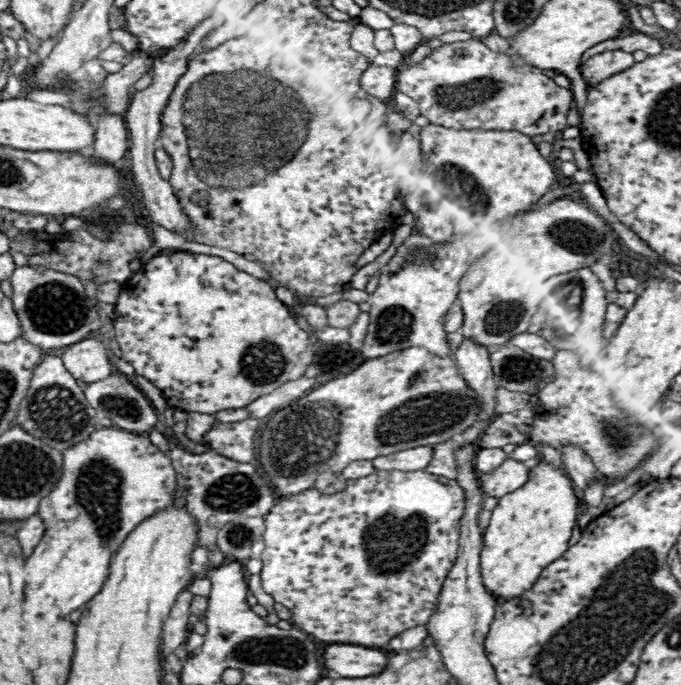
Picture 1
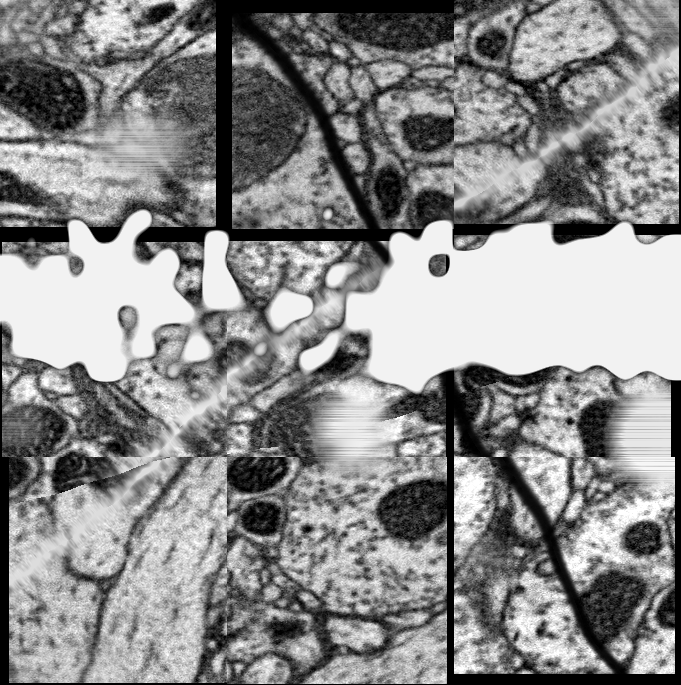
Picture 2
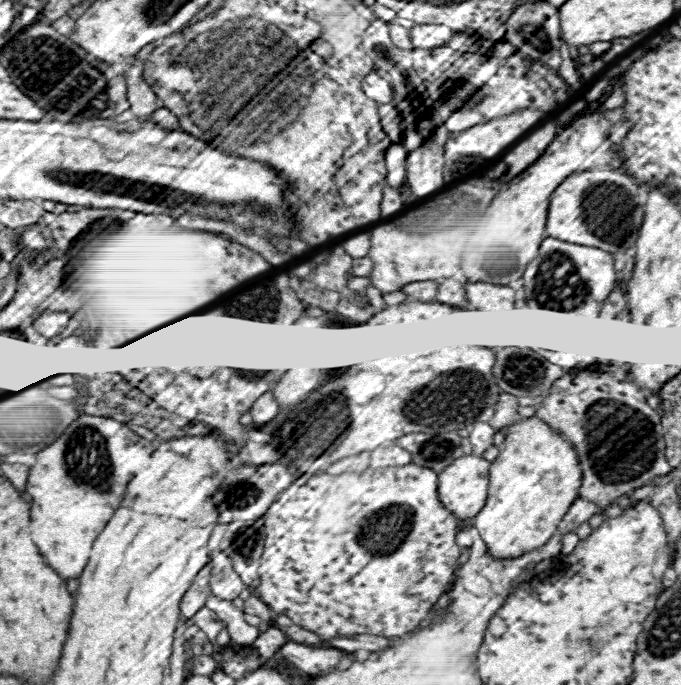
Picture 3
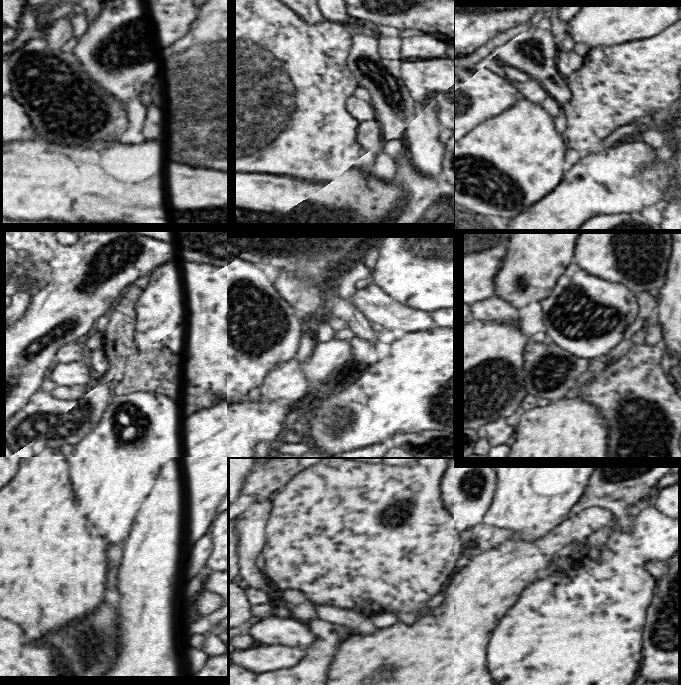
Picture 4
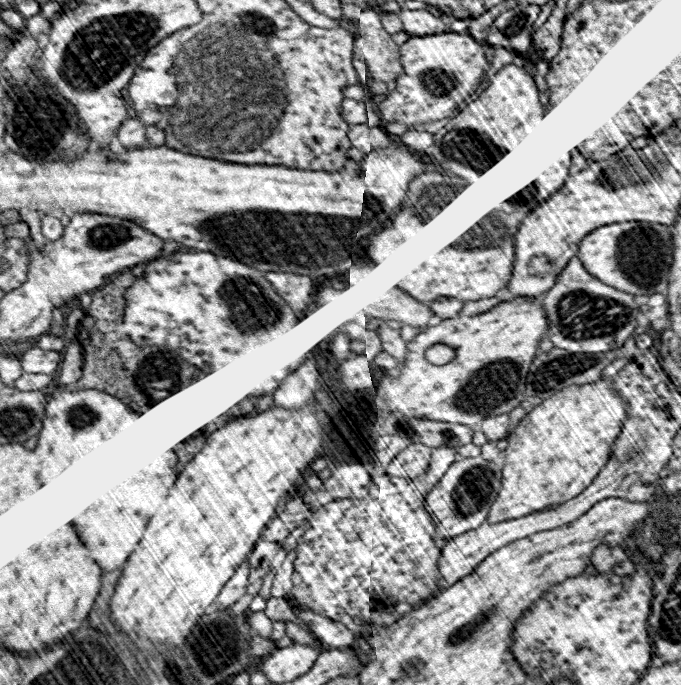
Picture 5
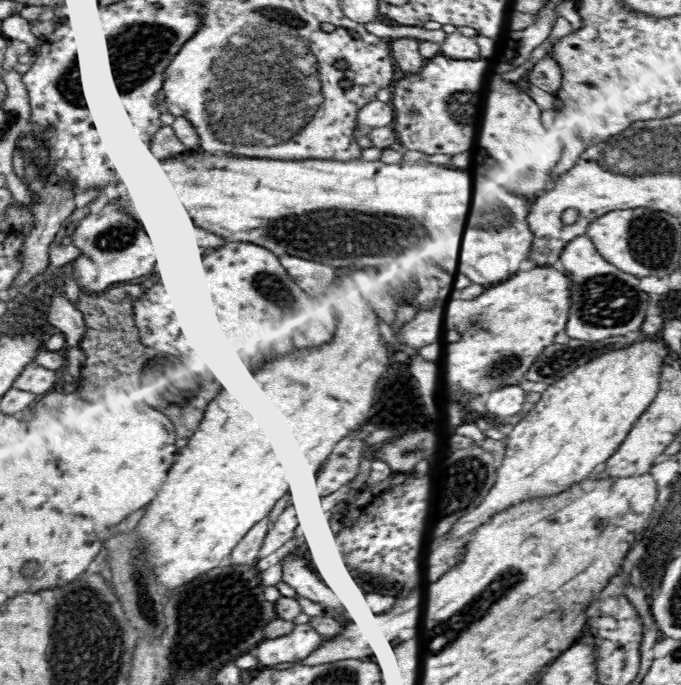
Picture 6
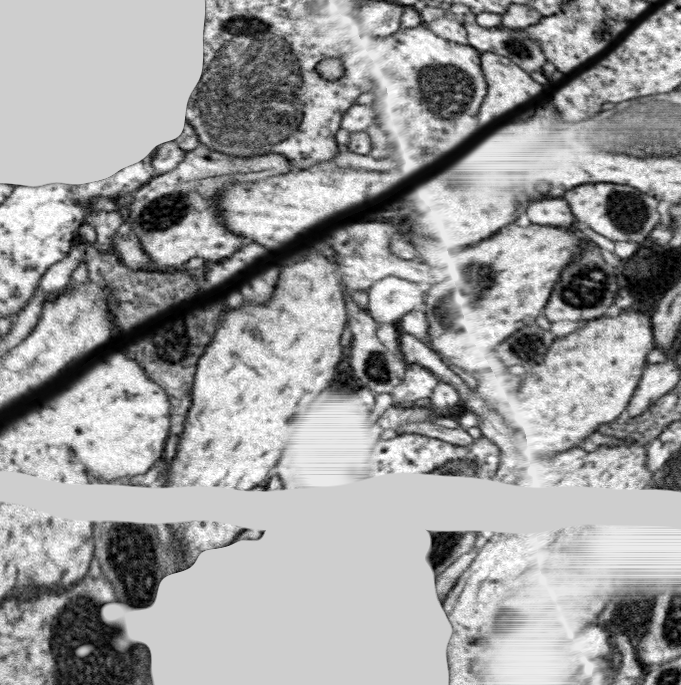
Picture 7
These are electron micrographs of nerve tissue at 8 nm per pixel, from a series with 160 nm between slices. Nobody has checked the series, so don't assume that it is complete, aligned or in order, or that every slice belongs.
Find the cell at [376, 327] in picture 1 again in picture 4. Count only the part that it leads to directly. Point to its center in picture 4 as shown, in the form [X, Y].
[435, 255]

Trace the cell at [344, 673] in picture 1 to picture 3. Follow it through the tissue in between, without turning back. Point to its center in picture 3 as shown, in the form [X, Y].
[311, 661]

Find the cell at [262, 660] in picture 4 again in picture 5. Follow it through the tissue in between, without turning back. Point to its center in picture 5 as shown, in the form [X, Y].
[331, 664]

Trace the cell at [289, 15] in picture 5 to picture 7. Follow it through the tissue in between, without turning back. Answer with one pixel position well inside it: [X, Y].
[245, 55]

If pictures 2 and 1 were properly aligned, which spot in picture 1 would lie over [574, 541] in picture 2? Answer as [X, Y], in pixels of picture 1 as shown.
[581, 560]

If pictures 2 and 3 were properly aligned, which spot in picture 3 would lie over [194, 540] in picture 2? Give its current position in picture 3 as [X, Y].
[154, 560]

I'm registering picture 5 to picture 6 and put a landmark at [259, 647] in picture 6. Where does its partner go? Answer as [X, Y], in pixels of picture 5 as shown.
[258, 671]

